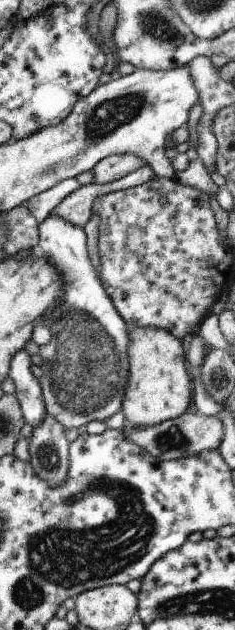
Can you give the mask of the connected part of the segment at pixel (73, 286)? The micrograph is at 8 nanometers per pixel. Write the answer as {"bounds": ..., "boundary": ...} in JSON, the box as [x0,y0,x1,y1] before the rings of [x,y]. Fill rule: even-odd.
{"bounds":[37,214,129,427],"boundary":[[[51,214],[41,222],[41,238],[37,245],[37,251],[47,257],[62,274],[65,285],[62,298],[54,311],[50,321],[52,338],[47,345],[40,346],[39,355],[44,362],[40,365],[44,375],[39,379],[45,406],[48,413],[52,414],[65,427],[82,427],[92,420],[104,420],[114,415],[121,408],[121,401],[125,394],[127,379],[129,376],[129,359],[127,347],[129,344],[129,331],[126,322],[114,307],[104,284],[101,282],[96,268],[94,257],[88,247],[88,236],[84,228],[67,222],[58,214]]]}

